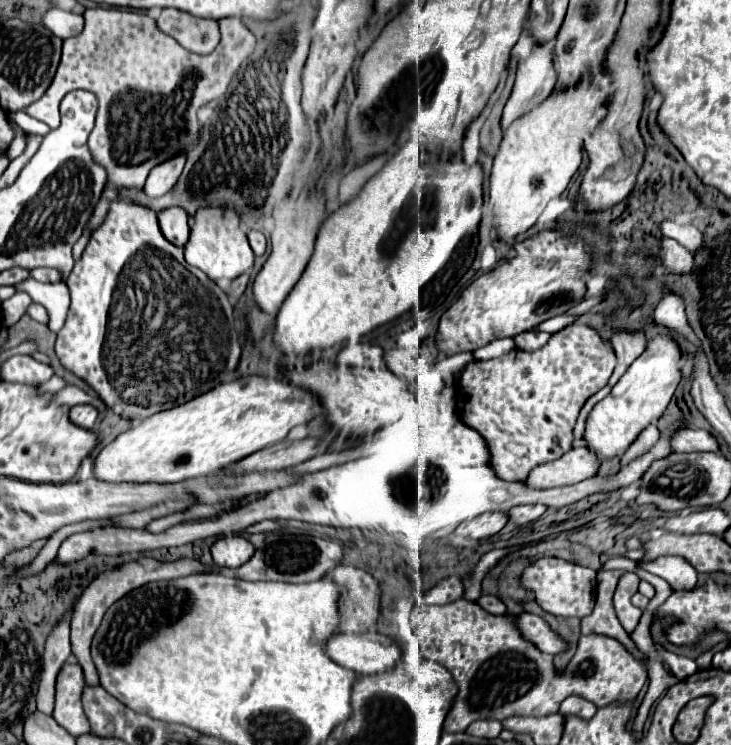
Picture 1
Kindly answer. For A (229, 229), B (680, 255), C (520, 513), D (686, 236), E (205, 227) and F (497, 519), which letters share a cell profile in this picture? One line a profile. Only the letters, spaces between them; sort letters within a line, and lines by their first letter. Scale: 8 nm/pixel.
A E
B
C
D
F

